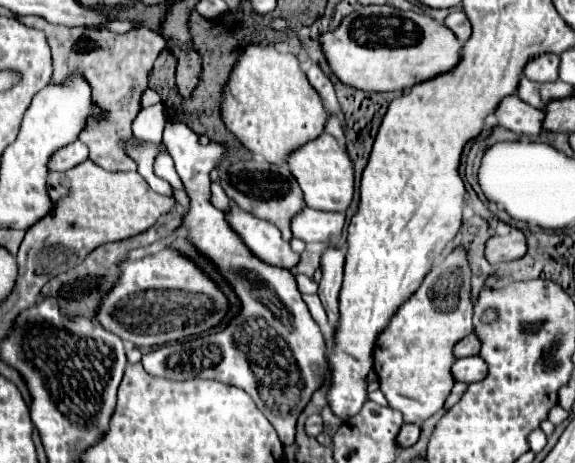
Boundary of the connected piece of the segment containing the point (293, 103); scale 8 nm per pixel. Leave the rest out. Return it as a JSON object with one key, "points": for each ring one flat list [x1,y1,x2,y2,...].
{"points":[[268,42,246,46,246,50,242,50,242,54,238,56,238,62,234,62,230,78,224,86,220,116,226,128,242,142,242,146,246,146,252,154,264,156,268,162,284,162,290,150,316,138,328,120,318,94,314,92,314,88,310,88,306,74,298,68,296,56,278,52]]}

